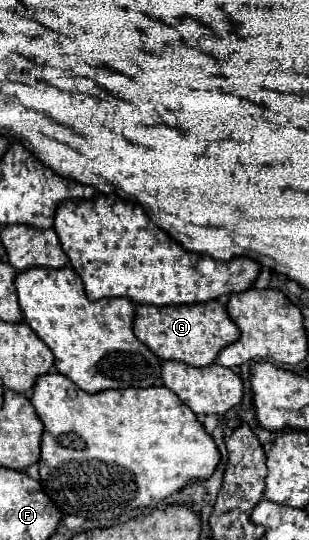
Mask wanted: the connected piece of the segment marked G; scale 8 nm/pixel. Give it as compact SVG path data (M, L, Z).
M199 303L195 307L147 307L137 305L133 331L139 341L143 341L159 359L183 361L191 367L211 365L219 351L239 339L239 327L227 315L223 303Z

